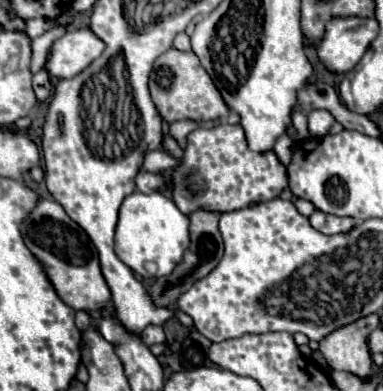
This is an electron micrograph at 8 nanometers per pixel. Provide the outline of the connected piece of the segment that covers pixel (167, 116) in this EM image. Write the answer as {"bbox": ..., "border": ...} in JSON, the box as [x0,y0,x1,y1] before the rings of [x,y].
{"bbox":[150,47,228,123],"border":[[[170,47],[166,53],[162,53],[154,61],[154,67],[150,73],[150,93],[160,115],[168,123],[182,121],[182,119],[208,121],[208,119],[218,119],[228,115],[228,107],[224,105],[216,85],[212,83],[206,69],[202,69],[198,57],[194,57],[192,51],[182,53]]]}

